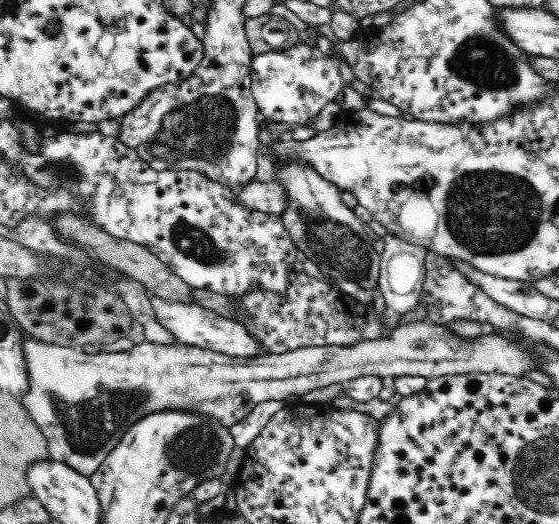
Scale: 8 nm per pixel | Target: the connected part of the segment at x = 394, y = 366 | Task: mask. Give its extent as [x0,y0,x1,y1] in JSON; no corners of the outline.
[19,321,531,477]

